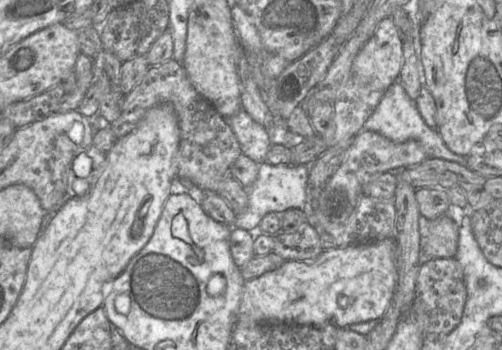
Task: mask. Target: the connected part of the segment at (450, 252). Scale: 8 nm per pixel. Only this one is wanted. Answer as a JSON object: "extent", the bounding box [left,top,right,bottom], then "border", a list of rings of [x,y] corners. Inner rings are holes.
{"extent":[420,210,465,265],"border":[[[453,210],[439,216],[434,220],[422,219],[420,215],[420,265],[434,258],[453,258],[457,252],[458,245],[458,230],[460,213],[465,213],[464,210]]]}

